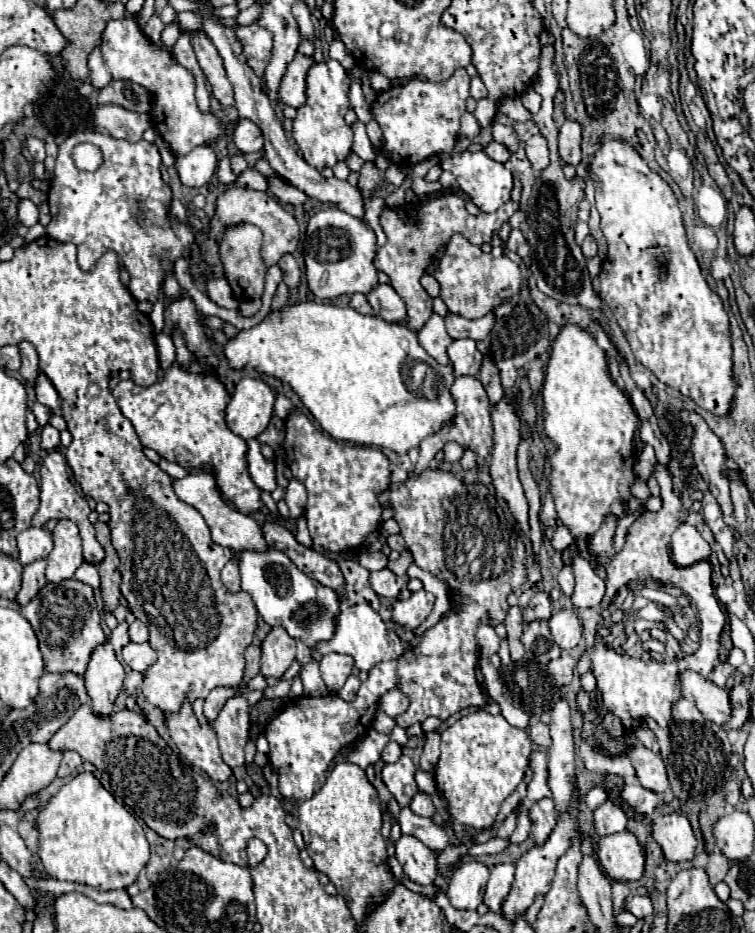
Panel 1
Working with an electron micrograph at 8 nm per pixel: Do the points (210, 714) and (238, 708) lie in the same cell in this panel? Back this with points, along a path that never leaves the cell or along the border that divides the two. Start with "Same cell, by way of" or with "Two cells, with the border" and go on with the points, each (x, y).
Two cells, with the border (212, 723), (217, 719), (219, 712), (227, 703), (227, 700), (242, 695), (244, 691)

